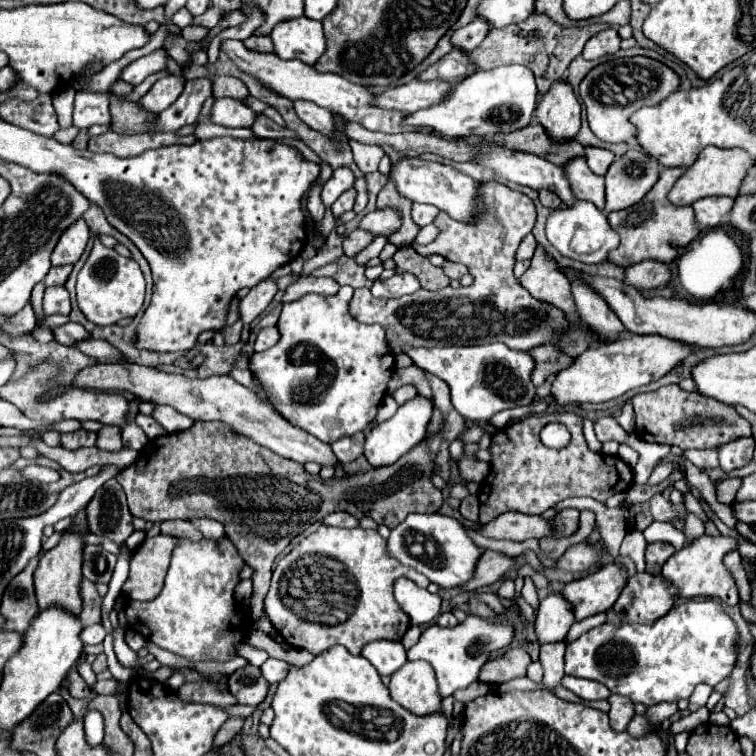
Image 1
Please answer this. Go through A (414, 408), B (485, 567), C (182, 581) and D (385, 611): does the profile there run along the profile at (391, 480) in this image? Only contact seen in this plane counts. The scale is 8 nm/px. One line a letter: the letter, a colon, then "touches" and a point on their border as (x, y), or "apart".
A: touches (400, 458)
B: apart
C: touches (235, 549)
D: touches (267, 589)

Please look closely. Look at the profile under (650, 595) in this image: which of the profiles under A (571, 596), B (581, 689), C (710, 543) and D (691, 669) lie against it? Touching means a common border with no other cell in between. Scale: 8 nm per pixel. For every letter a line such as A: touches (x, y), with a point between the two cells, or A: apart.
A: touches (618, 596)
B: apart
C: touches (670, 585)
D: touches (643, 623)

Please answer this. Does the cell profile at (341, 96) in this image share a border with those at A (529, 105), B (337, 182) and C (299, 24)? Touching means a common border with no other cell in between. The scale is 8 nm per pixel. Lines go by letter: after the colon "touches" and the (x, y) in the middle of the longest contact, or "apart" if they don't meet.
A: touches (418, 126)
B: apart
C: touches (293, 58)

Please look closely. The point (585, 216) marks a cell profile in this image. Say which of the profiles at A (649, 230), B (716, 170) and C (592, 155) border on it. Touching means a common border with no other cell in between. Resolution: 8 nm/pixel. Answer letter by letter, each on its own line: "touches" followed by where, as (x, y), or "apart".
A: touches (615, 232)
B: apart
C: apart

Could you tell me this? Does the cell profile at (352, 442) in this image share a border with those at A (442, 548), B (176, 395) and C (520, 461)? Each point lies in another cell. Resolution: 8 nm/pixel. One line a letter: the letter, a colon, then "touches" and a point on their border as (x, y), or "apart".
A: apart
B: touches (334, 454)
C: apart

